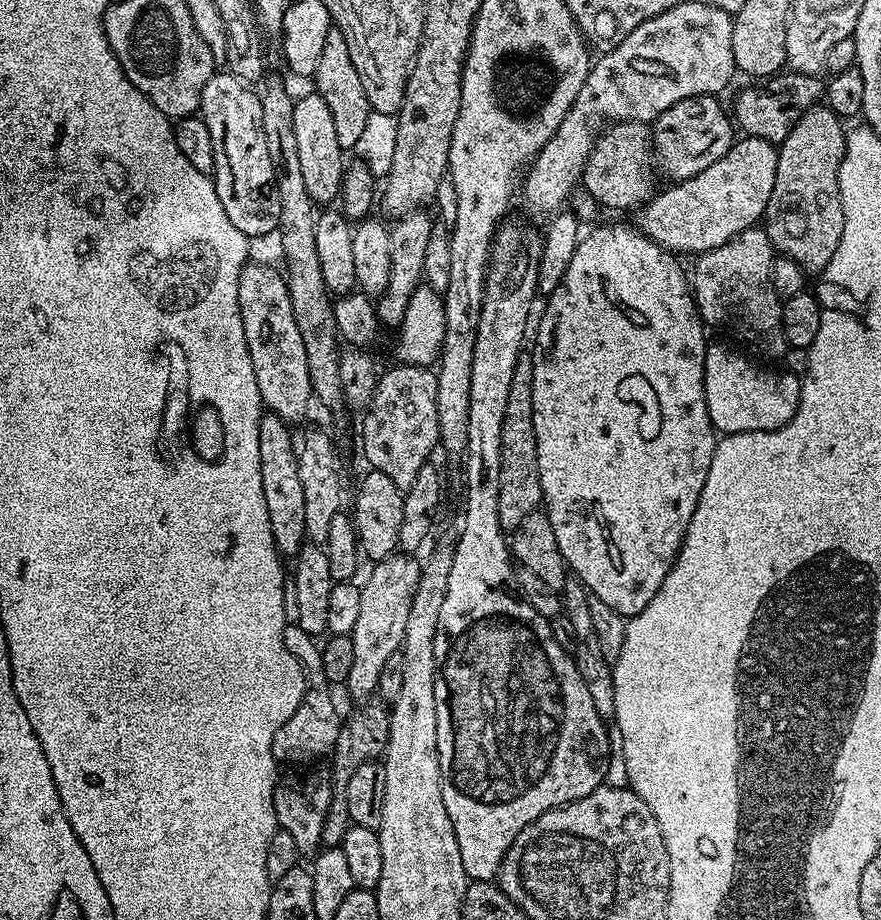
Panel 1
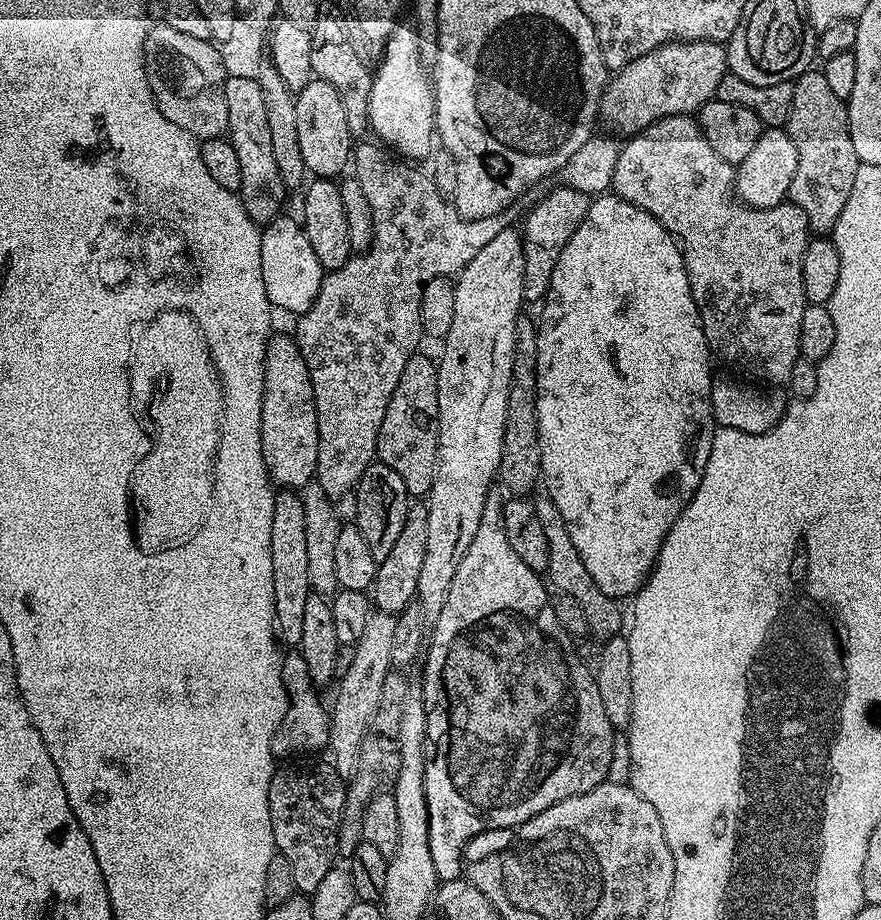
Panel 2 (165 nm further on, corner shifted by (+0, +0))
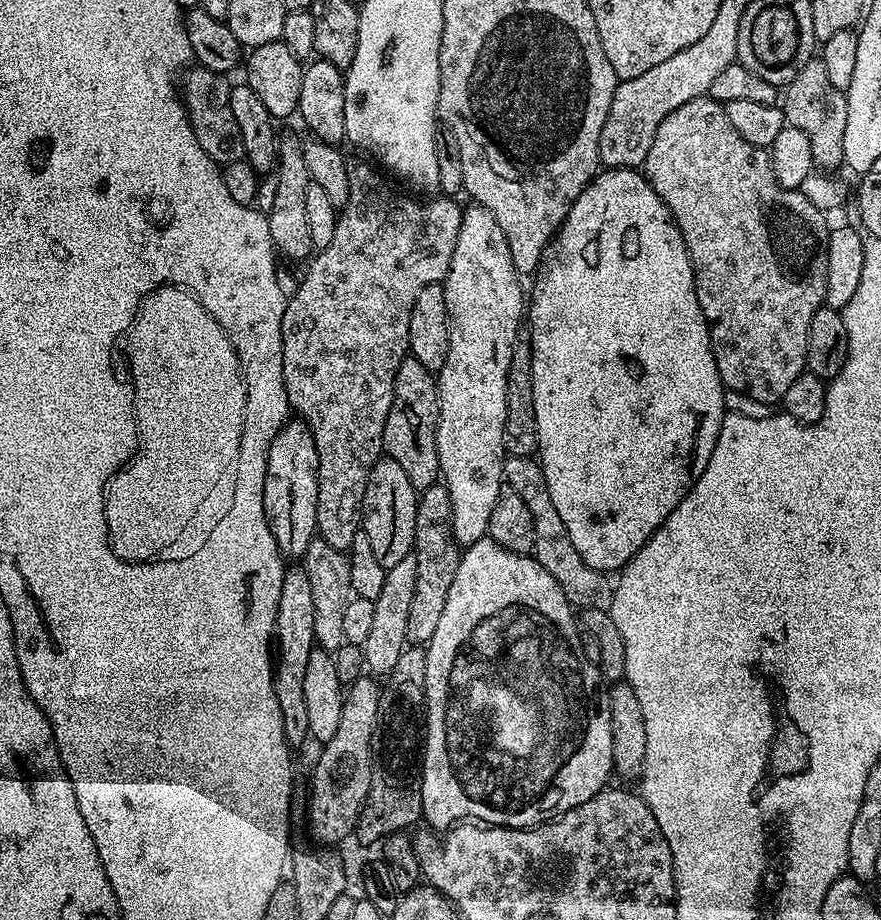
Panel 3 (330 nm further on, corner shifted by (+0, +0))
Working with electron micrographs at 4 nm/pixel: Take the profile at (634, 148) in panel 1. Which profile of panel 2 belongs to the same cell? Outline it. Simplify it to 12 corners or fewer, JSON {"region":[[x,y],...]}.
{"region":[[691,115],[623,141],[611,191],[676,237],[709,353],[801,359],[791,202],[738,202]]}

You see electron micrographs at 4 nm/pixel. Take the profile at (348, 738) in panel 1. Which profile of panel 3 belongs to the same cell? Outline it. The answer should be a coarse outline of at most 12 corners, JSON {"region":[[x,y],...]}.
{"region":[[405,646],[380,694],[355,839],[421,823],[426,651]]}

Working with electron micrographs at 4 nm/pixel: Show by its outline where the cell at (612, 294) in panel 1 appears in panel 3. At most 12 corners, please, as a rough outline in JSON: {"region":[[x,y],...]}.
{"region":[[593,176],[530,288],[538,459],[612,574],[726,389],[684,235]]}

